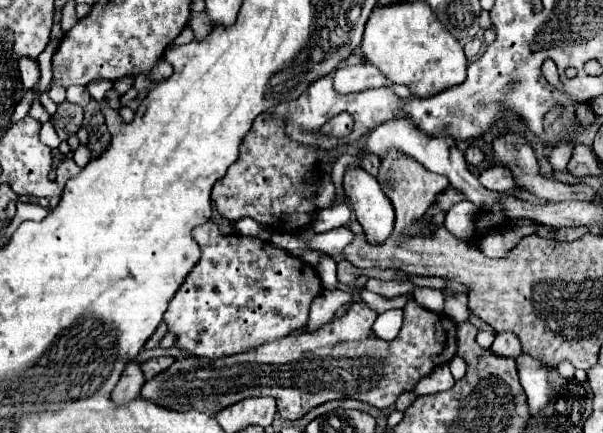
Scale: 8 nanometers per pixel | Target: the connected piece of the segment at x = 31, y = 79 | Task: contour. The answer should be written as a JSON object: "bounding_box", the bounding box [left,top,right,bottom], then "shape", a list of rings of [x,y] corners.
{"bounding_box":[18,57,40,89],"shape":[[[28,57],[18,59],[18,71],[20,71],[20,79],[22,79],[24,89],[32,89],[40,79],[40,69],[34,59],[28,59]]]}

